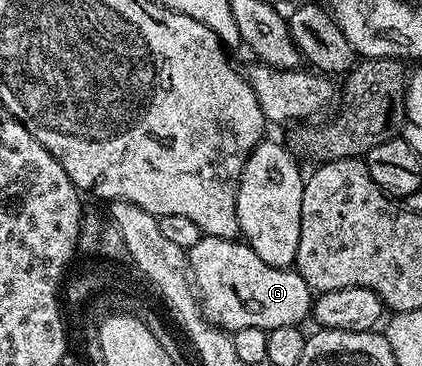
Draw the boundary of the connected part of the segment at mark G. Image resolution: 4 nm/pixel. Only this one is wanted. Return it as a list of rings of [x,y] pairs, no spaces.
[[[200,236],[199,242],[189,251],[189,271],[196,276],[196,282],[201,283],[207,291],[209,308],[219,313],[229,331],[245,327],[269,330],[286,325],[302,326],[303,320],[312,316],[313,290],[307,286],[303,276],[294,268],[278,269],[265,263],[265,259],[261,259],[261,255],[257,255],[242,240]]]

